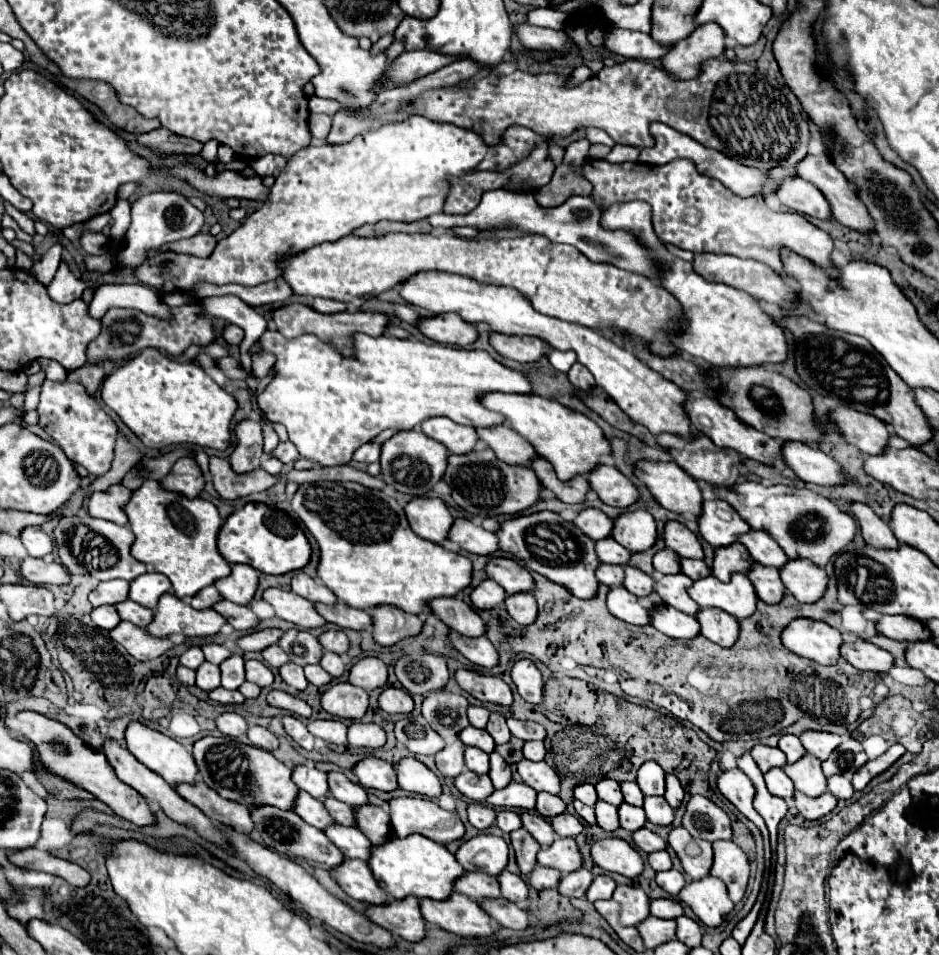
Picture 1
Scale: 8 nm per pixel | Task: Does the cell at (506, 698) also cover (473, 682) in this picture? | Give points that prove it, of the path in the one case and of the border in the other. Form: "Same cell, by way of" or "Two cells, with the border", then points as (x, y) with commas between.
Same cell, by way of (488, 688)

